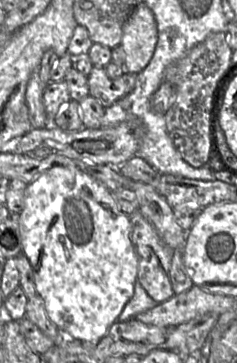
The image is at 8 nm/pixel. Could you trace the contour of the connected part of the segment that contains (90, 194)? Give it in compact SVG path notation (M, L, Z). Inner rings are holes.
M55 165L40 173L28 184L25 191L24 207L19 214L22 253L28 258L33 268L37 294L44 300L49 319L59 328L65 337L77 339L89 344L96 344L105 336L112 324L117 322L125 305L134 294L134 284L137 280L138 272L138 256L131 239L132 225L129 216L120 210L113 192L105 185L94 180L76 167L61 165Z

